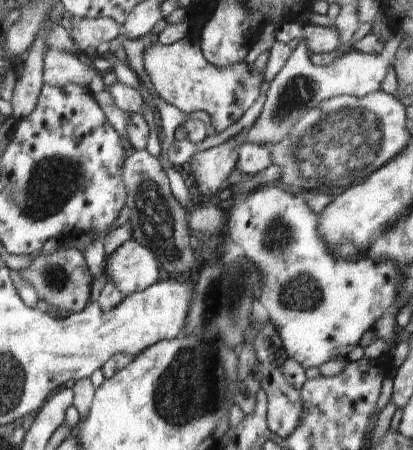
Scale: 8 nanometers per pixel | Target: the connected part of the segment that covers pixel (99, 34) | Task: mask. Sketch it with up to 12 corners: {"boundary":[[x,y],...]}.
{"boundary":[[108,18],[74,19],[72,41],[86,53],[112,43],[122,24]]}

